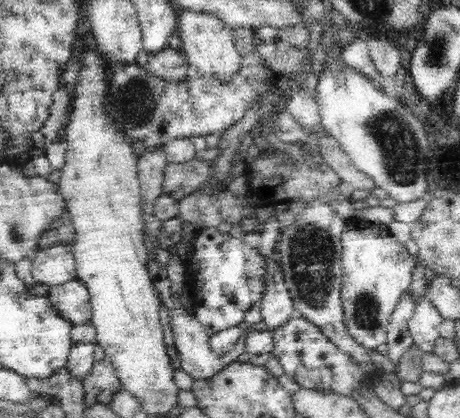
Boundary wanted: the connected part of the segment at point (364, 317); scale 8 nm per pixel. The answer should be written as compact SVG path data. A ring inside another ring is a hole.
M373 224L347 230L341 236L343 260L343 290L341 290L344 324L362 347L384 349L391 316L403 294L409 292L417 258L389 234L388 225Z

